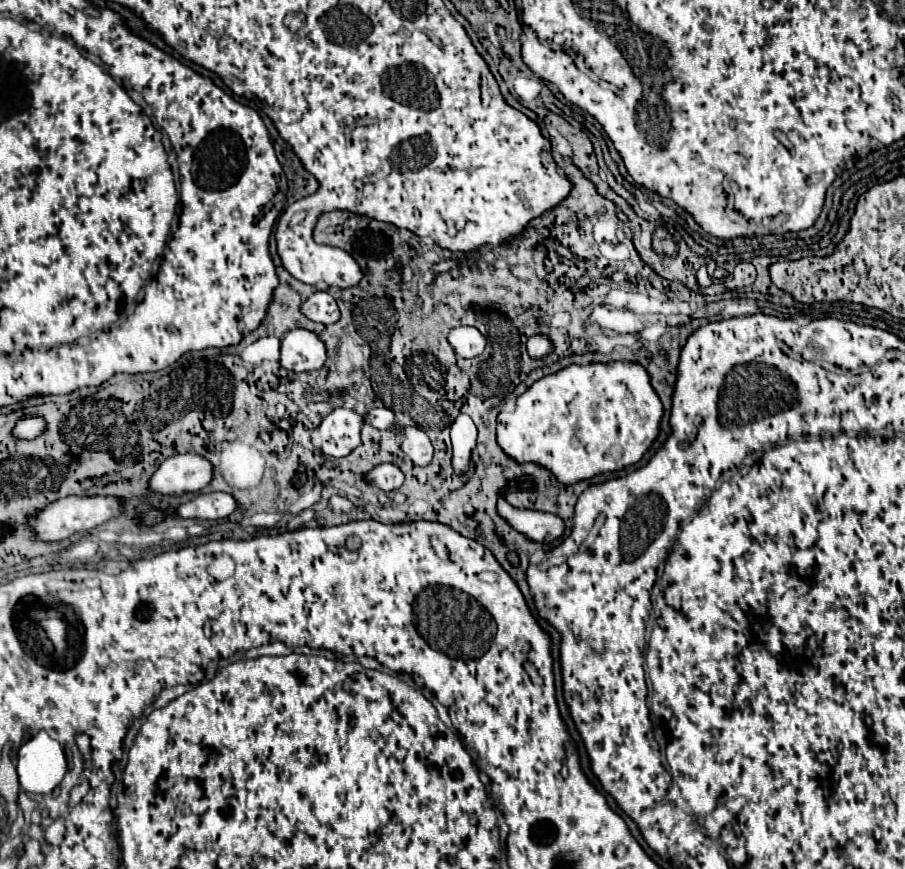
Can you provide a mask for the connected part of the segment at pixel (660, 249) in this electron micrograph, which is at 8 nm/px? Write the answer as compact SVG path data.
M657 228L653 232L653 250L657 254L675 254L675 242L665 228Z

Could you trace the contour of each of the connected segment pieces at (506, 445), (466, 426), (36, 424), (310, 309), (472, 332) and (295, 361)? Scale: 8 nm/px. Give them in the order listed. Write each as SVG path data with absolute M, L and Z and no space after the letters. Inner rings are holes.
M607 362L607 364L569 364L563 370L543 376L533 382L517 400L513 412L497 416L497 444L517 464L535 462L547 468L559 482L571 486L581 480L591 480L597 474L617 472L637 464L649 446L659 436L663 404L651 388L647 370L637 362Z
M459 414L451 424L451 442L453 442L453 468L455 472L465 472L471 450L477 442L477 428L467 414Z
M23 418L23 420L17 422L17 426L13 430L13 434L17 438L25 438L25 440L31 440L31 438L43 434L43 432L45 432L43 418Z
M315 292L303 304L303 314L321 324L333 324L339 320L339 308L333 296L327 292Z
M473 326L453 328L453 350L461 358L475 358L485 348L485 336Z
M309 330L287 332L281 340L281 366L293 372L317 370L325 364L325 346Z

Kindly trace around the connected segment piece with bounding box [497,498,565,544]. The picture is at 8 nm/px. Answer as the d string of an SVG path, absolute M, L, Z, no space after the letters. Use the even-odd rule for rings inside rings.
M499 498L497 501L497 512L513 530L521 532L523 536L527 536L533 542L549 544L549 542L557 540L565 530L565 524L563 524L563 520L559 520L559 516L513 508L504 498Z

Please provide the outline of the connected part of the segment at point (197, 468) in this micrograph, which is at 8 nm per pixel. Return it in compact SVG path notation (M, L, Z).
M179 454L167 458L151 478L149 486L161 494L187 494L205 488L213 478L213 466L199 454Z

